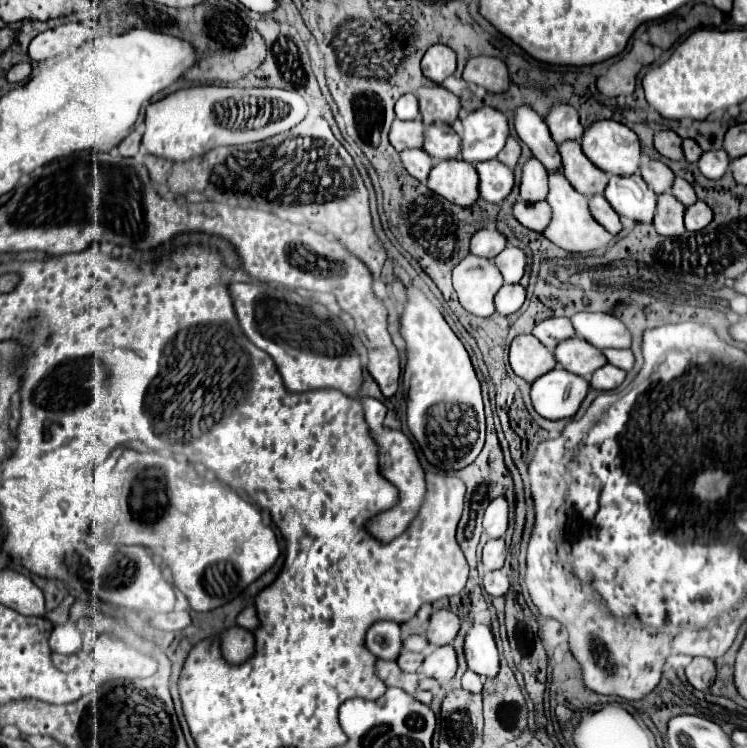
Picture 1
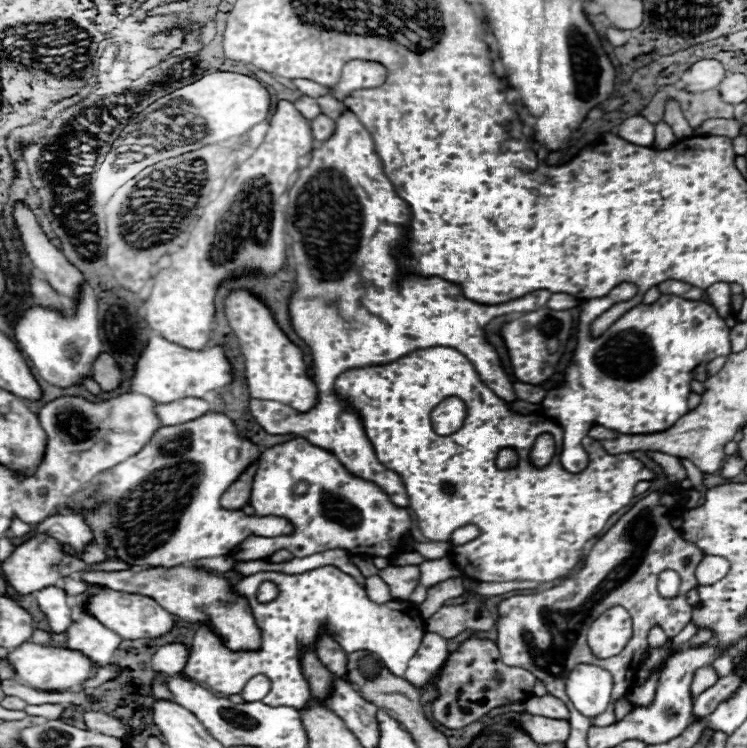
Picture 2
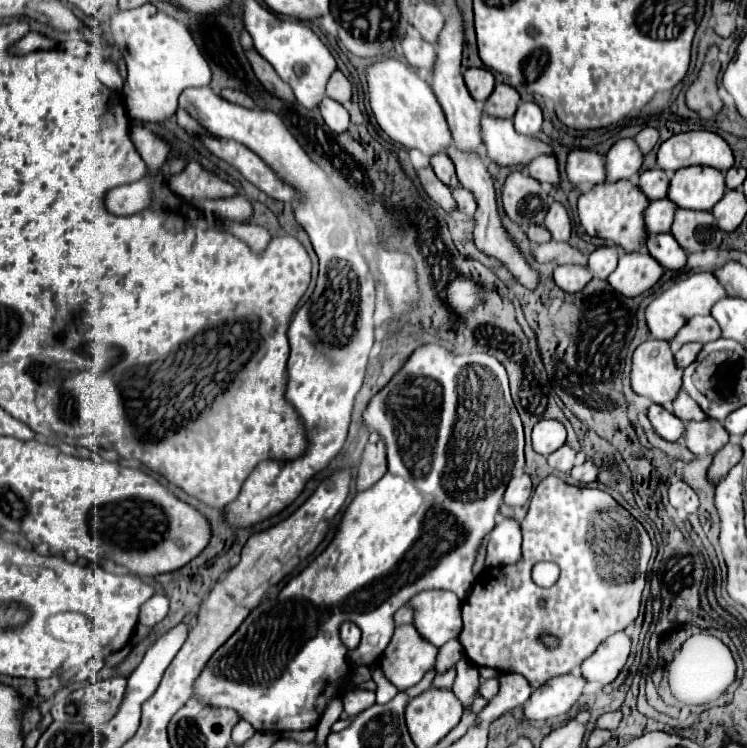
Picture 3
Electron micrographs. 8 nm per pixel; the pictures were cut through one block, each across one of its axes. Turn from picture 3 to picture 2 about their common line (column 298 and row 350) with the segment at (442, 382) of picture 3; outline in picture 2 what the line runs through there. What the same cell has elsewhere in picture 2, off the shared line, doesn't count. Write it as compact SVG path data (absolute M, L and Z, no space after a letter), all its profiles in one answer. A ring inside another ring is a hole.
M620 284L610 294L582 300L578 316L578 342L568 368L564 370L562 384L546 392L542 406L548 416L556 418L564 428L562 446L562 466L568 472L580 472L588 464L588 456L582 448L582 438L590 432L594 424L622 432L622 434L652 434L674 426L674 422L688 412L690 380L706 380L706 364L722 354L731 353L730 328L716 314L716 310L702 300L684 300L680 296L660 296L654 304L640 304L626 312L620 322L614 322L606 334L600 338L590 338L590 324L594 318L602 316L616 302L630 300L634 296L634 284Z

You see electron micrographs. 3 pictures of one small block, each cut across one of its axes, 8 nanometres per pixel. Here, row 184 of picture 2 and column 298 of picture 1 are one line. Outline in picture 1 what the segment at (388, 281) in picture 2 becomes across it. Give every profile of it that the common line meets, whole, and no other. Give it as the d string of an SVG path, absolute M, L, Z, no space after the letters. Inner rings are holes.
M262 282L230 284L230 294L244 334L272 356L282 374L284 386L290 392L334 388L346 396L358 396L364 382L360 356L354 352L350 336L340 320L334 320L326 306L310 302L294 290L282 290L280 322L280 288Z

